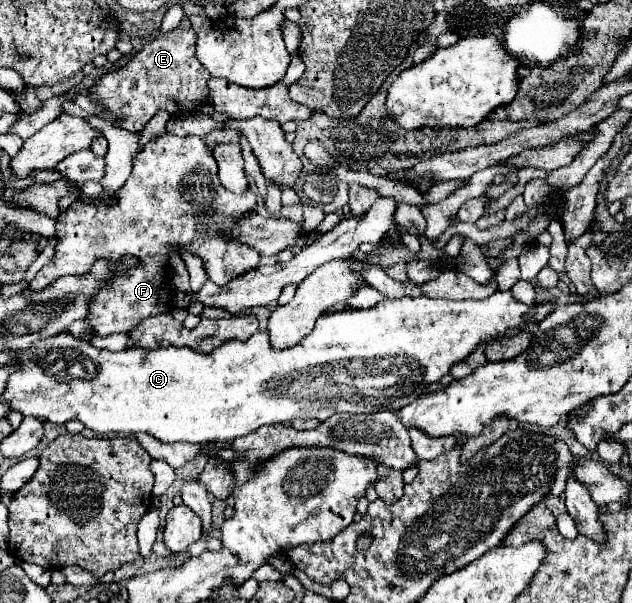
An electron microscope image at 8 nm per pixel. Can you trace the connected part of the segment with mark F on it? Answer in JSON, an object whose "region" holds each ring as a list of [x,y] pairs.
{"region":[[[161,134],[153,140],[149,140],[141,152],[137,152],[133,160],[133,172],[127,178],[127,182],[119,188],[117,192],[117,204],[99,208],[93,204],[85,204],[83,200],[75,200],[59,218],[57,218],[57,234],[59,242],[55,246],[55,262],[49,266],[43,266],[37,276],[31,280],[29,288],[31,290],[43,290],[47,284],[57,280],[59,276],[67,274],[85,274],[89,266],[95,262],[97,256],[117,260],[125,254],[133,254],[141,260],[139,270],[131,270],[127,276],[113,278],[105,288],[99,290],[99,294],[91,302],[91,312],[89,312],[89,322],[93,330],[101,336],[113,334],[113,332],[131,332],[137,322],[141,322],[147,316],[155,316],[165,312],[165,308],[171,304],[173,289],[168,282],[168,274],[165,272],[169,264],[169,246],[183,244],[187,250],[195,252],[197,256],[203,258],[205,270],[211,282],[215,284],[227,284],[229,280],[257,268],[259,264],[259,254],[249,248],[241,246],[239,242],[225,242],[225,238],[219,234],[221,230],[227,230],[233,220],[239,216],[245,216],[253,212],[257,196],[249,190],[243,196],[237,196],[233,192],[227,192],[219,178],[217,178],[217,164],[211,154],[211,148],[203,142],[199,136],[173,136],[173,134]]]}

